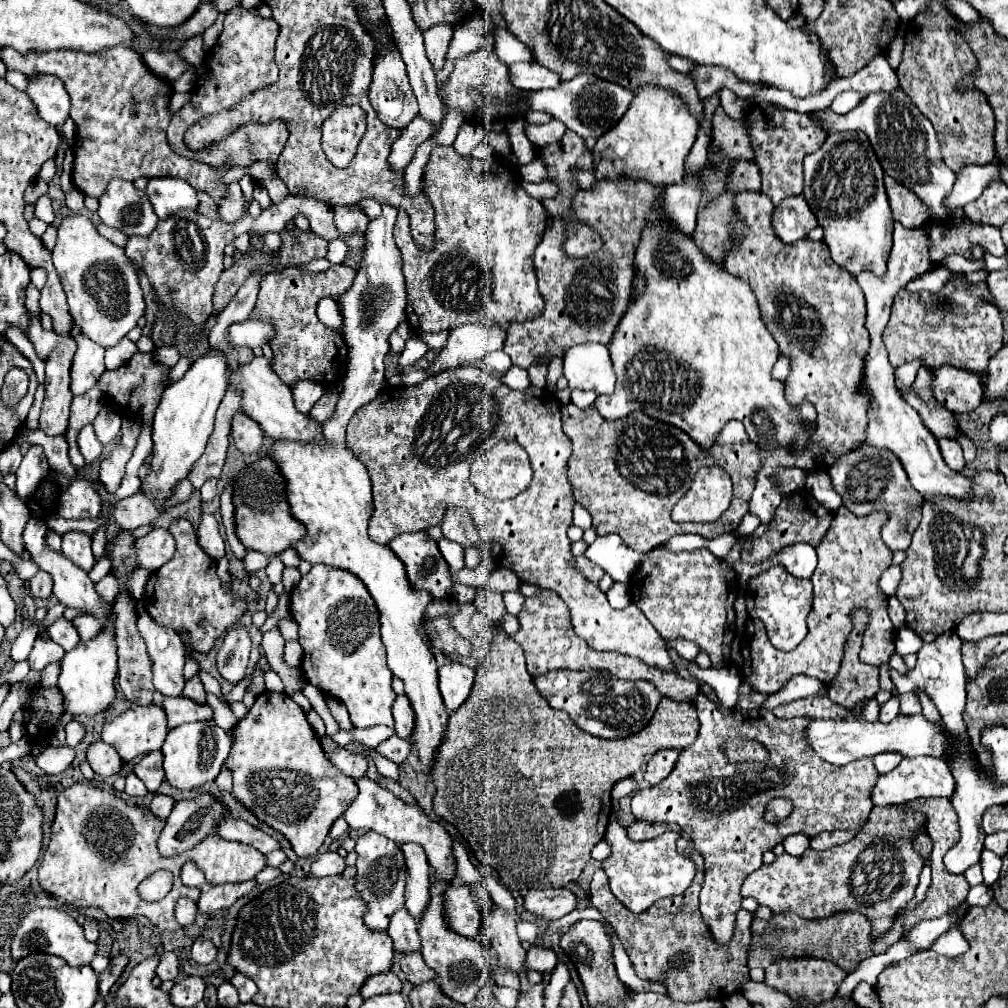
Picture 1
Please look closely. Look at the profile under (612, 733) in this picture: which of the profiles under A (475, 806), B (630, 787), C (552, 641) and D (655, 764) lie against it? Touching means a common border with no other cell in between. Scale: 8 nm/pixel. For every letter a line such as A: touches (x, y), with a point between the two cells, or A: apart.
A: touches (581, 727)
B: apart
C: touches (608, 673)
D: apart

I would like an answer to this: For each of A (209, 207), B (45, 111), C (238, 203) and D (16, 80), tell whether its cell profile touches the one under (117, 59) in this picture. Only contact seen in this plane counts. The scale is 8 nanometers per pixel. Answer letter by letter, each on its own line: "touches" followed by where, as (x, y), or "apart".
A: touches (208, 195)
B: touches (62, 83)
C: touches (224, 194)
D: touches (18, 71)

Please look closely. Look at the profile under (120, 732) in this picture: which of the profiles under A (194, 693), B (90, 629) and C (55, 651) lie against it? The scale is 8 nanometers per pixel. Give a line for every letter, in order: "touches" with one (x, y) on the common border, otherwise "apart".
A: apart
B: apart
C: apart

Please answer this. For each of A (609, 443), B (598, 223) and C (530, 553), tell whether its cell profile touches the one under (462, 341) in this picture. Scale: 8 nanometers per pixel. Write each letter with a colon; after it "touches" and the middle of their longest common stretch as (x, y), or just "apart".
A: apart
B: touches (505, 336)
C: touches (445, 371)

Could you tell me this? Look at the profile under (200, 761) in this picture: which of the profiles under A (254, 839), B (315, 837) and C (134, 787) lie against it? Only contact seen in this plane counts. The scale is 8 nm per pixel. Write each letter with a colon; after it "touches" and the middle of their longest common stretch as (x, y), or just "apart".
A: apart
B: touches (229, 750)
C: apart

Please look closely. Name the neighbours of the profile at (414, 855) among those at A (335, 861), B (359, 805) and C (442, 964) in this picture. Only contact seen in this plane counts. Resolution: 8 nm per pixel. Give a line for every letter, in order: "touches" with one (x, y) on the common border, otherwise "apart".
A: apart
B: touches (423, 854)
C: touches (426, 909)

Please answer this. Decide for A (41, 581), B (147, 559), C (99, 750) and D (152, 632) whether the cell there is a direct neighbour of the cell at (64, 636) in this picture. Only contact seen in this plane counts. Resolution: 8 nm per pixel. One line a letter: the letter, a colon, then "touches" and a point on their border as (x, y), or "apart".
A: apart
B: apart
C: apart
D: apart

